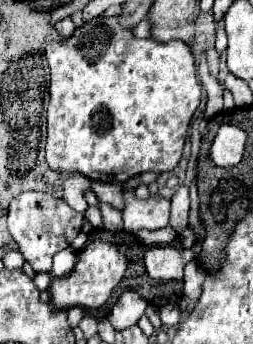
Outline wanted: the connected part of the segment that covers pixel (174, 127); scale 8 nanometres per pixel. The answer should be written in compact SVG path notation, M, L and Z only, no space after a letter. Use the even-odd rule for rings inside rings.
M118 16L112 18L96 18L92 22L86 22L84 26L76 28L76 32L60 42L52 42L46 48L46 58L50 64L50 108L48 108L48 142L46 142L46 160L52 170L56 172L80 172L90 180L100 180L100 182L110 182L110 184L122 184L130 180L132 176L138 176L142 172L168 172L172 170L180 158L182 158L182 148L186 142L186 130L188 124L200 104L202 98L202 88L200 80L196 76L196 64L192 58L192 50L188 44L180 40L170 40L166 44L156 42L152 38L140 40L132 36L130 28L122 28Z

